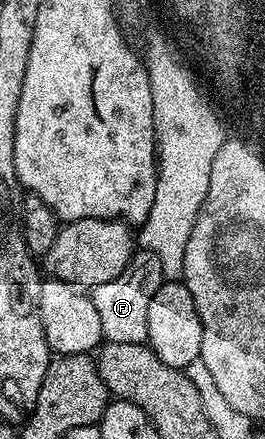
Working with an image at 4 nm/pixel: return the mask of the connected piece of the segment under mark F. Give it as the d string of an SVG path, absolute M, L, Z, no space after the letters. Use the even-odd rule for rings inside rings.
M138 248L129 266L115 279L107 283L92 286L91 296L95 303L95 311L99 311L99 323L103 323L103 338L115 343L148 342L147 335L147 307L151 307L151 295L159 291L165 281L163 267L159 267L159 258L151 255L151 251Z

